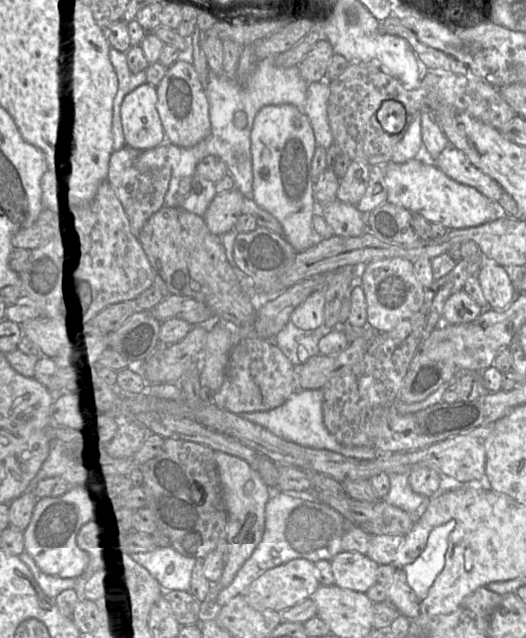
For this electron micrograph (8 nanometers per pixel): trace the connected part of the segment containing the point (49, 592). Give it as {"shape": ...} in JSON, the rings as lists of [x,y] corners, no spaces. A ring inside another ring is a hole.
{"shape":[[[26,551],[18,555],[18,557],[28,566],[42,591],[51,599],[55,599],[66,589],[73,589],[77,592],[81,591],[81,588],[90,577],[89,574],[84,573],[76,578],[59,578],[50,576],[40,570],[35,561]]]}

